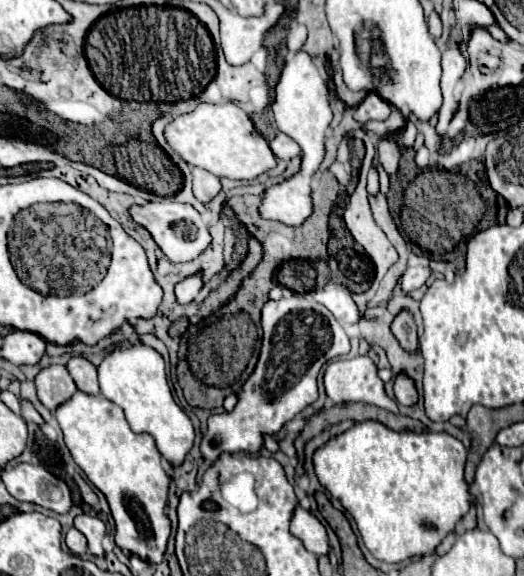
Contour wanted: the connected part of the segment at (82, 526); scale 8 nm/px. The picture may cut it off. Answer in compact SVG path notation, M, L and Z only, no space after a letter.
M78 515L76 517L76 529L80 533L84 533L84 537L88 539L88 551L92 551L92 555L104 555L102 539L104 539L106 527L104 527L104 523L98 517Z

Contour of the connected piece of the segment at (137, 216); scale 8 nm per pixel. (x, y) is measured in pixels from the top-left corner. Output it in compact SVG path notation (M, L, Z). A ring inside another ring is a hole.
M162 201L162 203L146 203L146 205L132 205L130 207L130 217L142 225L152 239L156 241L156 245L162 249L162 253L174 261L192 261L196 259L200 253L206 251L206 247L212 243L212 237L208 233L206 223L202 221L200 213L192 207L192 205L184 205L184 203L174 203L174 201Z

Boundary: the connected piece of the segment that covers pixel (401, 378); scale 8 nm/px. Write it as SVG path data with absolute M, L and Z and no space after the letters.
M398 373L394 377L394 395L396 395L396 401L400 405L416 405L418 403L418 391L416 391L416 385L414 385L414 379L406 373Z

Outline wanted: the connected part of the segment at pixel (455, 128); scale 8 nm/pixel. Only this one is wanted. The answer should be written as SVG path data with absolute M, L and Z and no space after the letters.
M457 111L453 114L451 122L449 123L449 137L454 138L455 135L460 133L468 121L468 113L463 111Z

